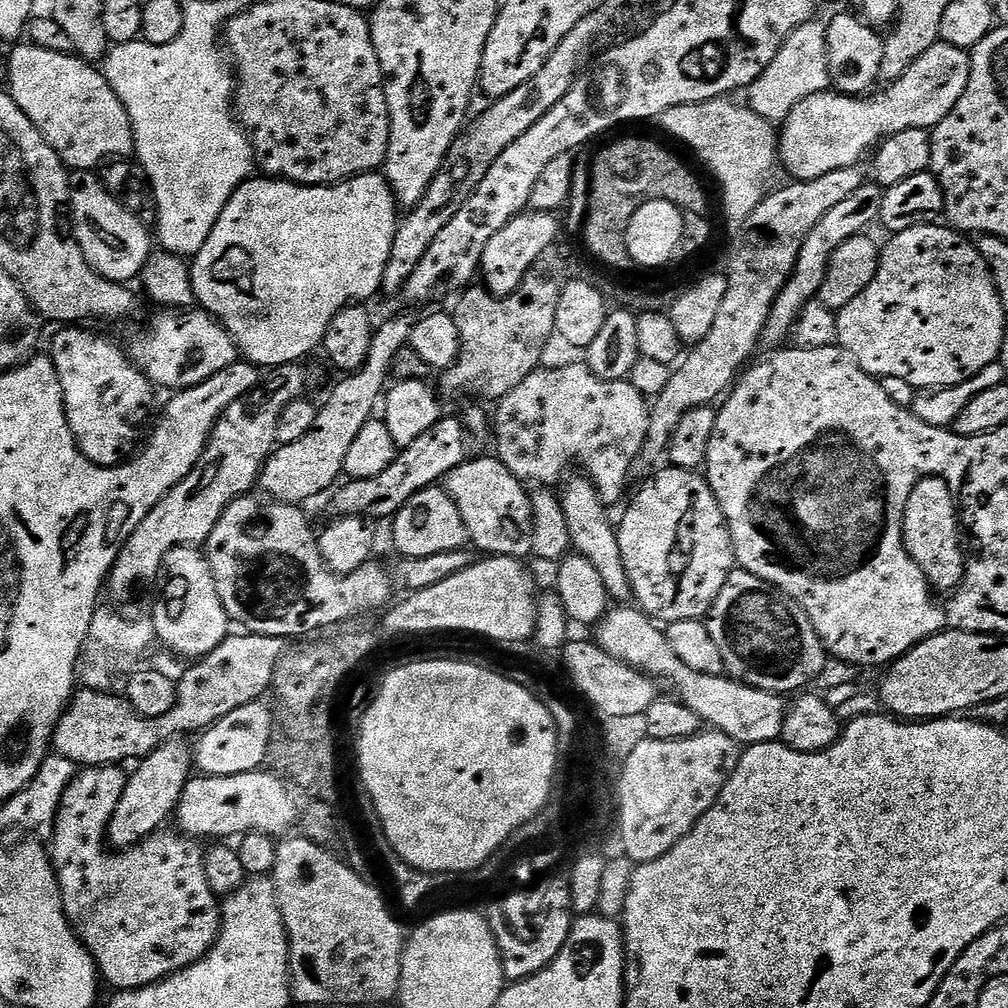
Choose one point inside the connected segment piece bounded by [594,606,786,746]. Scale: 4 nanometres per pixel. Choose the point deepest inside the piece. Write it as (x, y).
(751, 716)

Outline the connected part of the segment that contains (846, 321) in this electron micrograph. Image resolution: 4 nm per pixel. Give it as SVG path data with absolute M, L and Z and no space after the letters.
M939 223L914 226L910 230L902 230L891 237L892 241L886 243L880 249L880 269L874 274L874 282L850 302L850 306L839 309L836 312L836 339L839 347L844 348L858 362L858 366L867 376L877 378L903 378L915 388L949 388L955 384L966 382L974 374L986 370L986 366L997 363L1000 358L1000 347L1006 342L1004 336L1004 316L1006 310L1000 301L1000 295L996 289L996 283L988 269L988 263L982 258L982 254L976 249L975 243L967 235L961 234L951 226L940 228Z

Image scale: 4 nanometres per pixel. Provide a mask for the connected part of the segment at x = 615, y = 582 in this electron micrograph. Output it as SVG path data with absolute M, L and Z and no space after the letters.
M579 475L572 481L569 479L563 485L564 492L562 491L562 510L566 510L570 542L577 555L584 556L590 562L594 562L594 566L598 566L598 575L602 578L608 595L613 601L631 601L633 594L630 578L626 574L626 566L622 566L622 550L618 550L617 525L608 517L609 505L600 499L596 483L589 480L587 475Z

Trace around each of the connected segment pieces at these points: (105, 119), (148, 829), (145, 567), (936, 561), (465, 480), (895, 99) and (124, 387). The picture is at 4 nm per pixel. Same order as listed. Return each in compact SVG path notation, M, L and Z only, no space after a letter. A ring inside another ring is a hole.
M20 42L11 50L8 56L8 85L7 91L12 100L38 126L42 138L50 142L50 146L58 154L65 168L78 172L99 169L106 160L113 158L128 158L136 151L132 123L126 114L126 106L114 94L108 79L104 77L99 67L89 61L81 60L75 54L46 50L31 42Z
M177 738L166 742L162 746L158 746L158 750L154 750L149 756L144 757L135 765L136 769L130 772L125 779L124 789L118 798L118 806L114 806L114 814L108 823L108 839L107 843L113 849L123 850L132 848L136 844L142 843L147 836L153 836L156 832L161 831L165 827L164 824L173 819L176 808L180 804L182 798L182 790L188 784L190 777L194 772L194 752L191 747L188 748L183 739Z
M303 363L284 364L275 369L272 376L263 381L260 387L252 389L247 396L238 398L226 406L226 410L216 419L214 430L210 434L202 458L160 499L142 518L134 534L124 544L116 564L109 572L106 581L118 603L126 603L134 594L140 582L152 583L161 575L164 559L170 550L207 545L218 518L240 496L247 496L257 487L260 472L269 456L278 445L278 418L290 402L301 399L308 388L308 372ZM253 487L253 488L252 488Z
M940 477L922 479L904 507L904 545L935 590L955 591L964 580L967 557L960 533L959 509L952 488Z
M495 455L484 456L481 460L465 460L446 477L446 490L458 506L462 522L466 522L471 547L477 553L517 558L532 556L532 497L525 481L515 477Z
M943 42L930 46L902 78L891 81L887 85L885 92L880 92L877 96L873 94L860 96L845 96L835 90L819 92L794 106L794 110L782 121L779 129L780 138L780 162L783 171L789 172L793 181L817 180L822 178L822 174L830 174L834 170L843 168L854 168L861 163L860 159L864 155L871 153L879 145L880 141L887 136L894 135L907 128L933 129L962 98L966 90L966 82L970 78L970 56L963 48L955 48Z
M61 327L52 340L50 355L62 382L66 418L80 453L102 468L115 469L121 463L120 455L131 453L149 427L154 385L132 363L125 349L123 352L114 341L84 328Z

